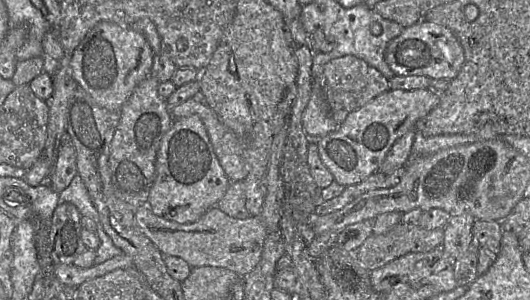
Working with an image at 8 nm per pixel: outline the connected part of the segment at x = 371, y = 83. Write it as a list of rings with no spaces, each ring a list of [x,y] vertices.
[[[353,55],[330,60],[324,65],[322,75],[325,98],[330,114],[339,124],[347,118],[350,112],[365,105],[383,92],[390,90],[389,79],[364,60]]]

